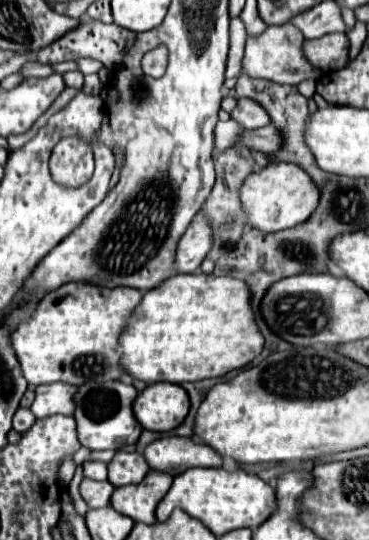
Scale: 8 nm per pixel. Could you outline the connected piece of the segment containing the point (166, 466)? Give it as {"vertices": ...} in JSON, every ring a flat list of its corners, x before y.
{"vertices":[[175,435,173,437,161,437,161,439,157,439,157,443,151,443,145,449,145,459,147,459,151,469,167,471,171,475,179,475,191,467,221,467,223,465,221,455,215,453,205,443,197,443,197,441,191,441,189,437,175,437]]}

